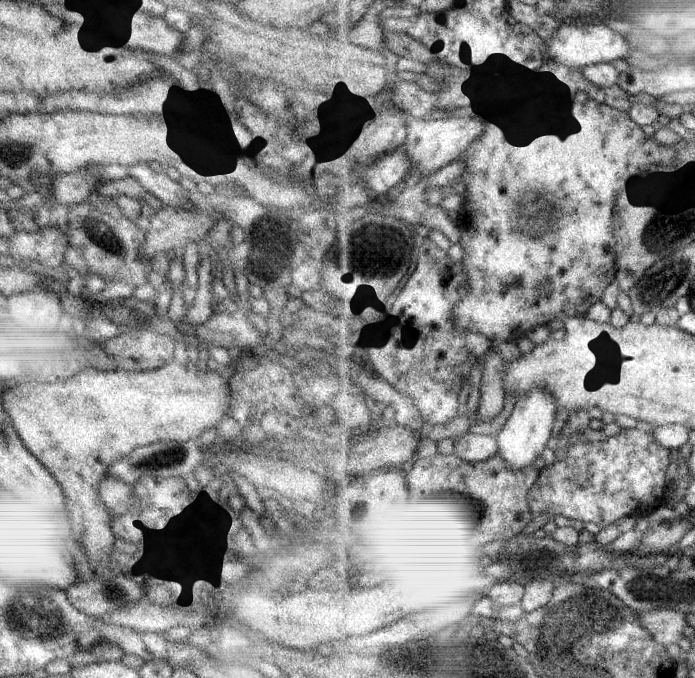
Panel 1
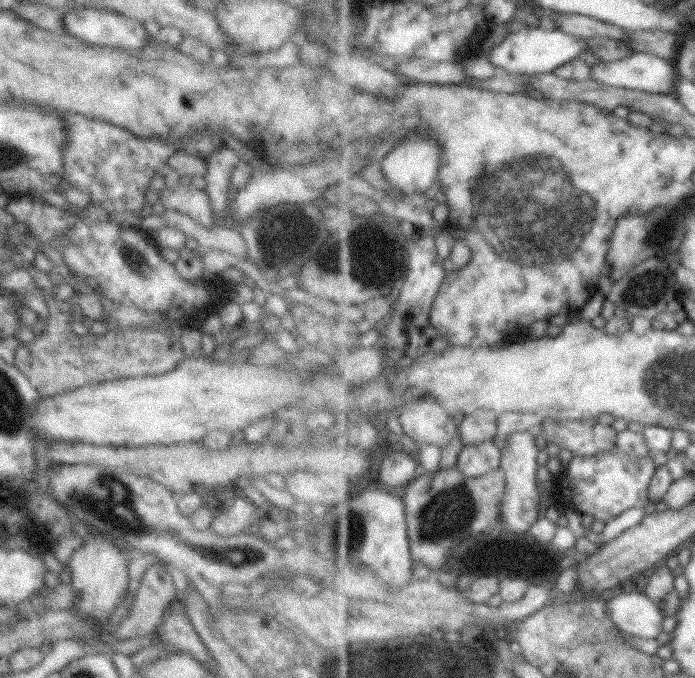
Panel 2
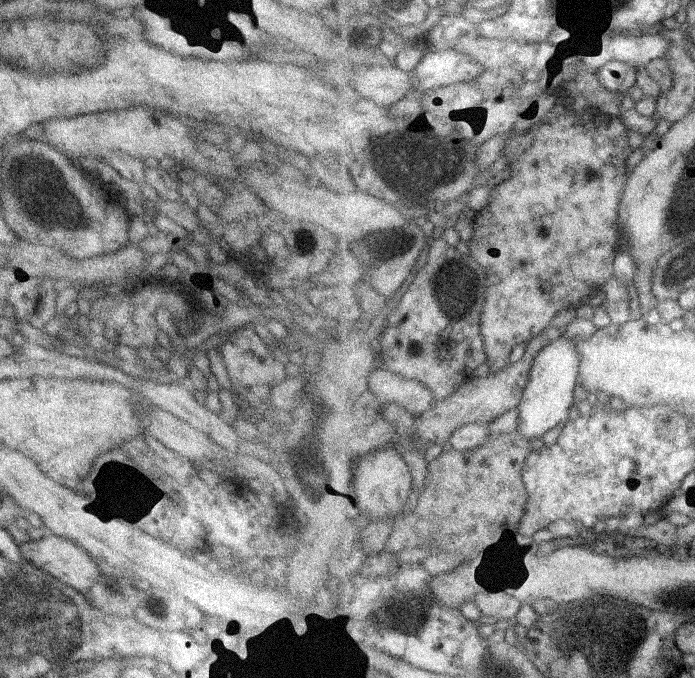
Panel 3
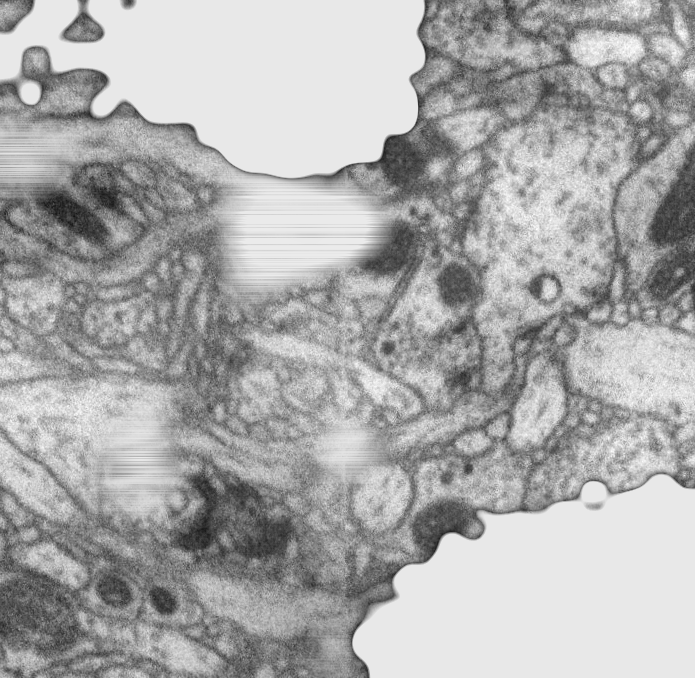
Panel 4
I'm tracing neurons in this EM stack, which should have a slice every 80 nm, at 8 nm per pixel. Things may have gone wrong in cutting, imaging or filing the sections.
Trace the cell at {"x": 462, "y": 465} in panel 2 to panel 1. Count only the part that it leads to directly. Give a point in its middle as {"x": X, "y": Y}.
{"x": 475, "y": 449}

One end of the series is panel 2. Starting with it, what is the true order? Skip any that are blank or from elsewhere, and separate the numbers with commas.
2, 1, 4, 3

